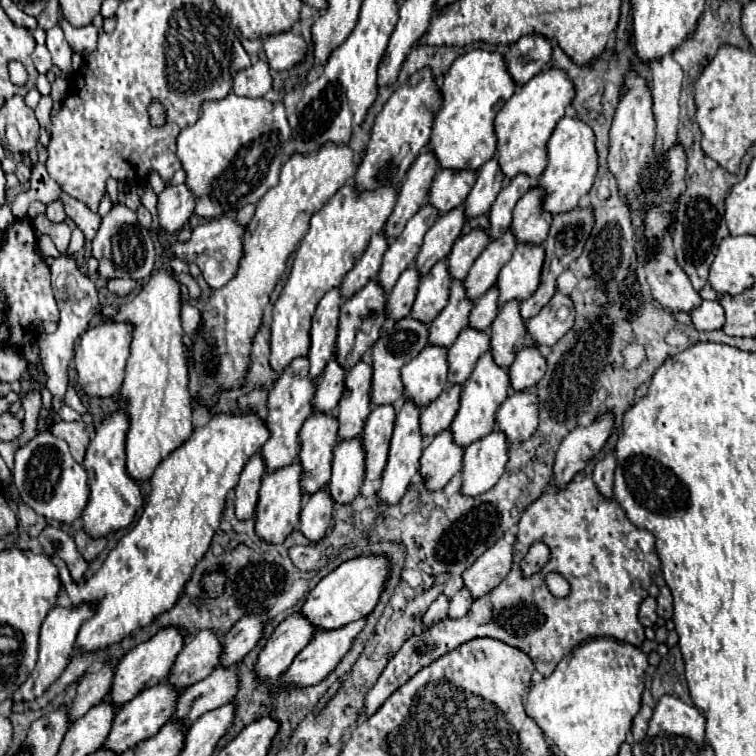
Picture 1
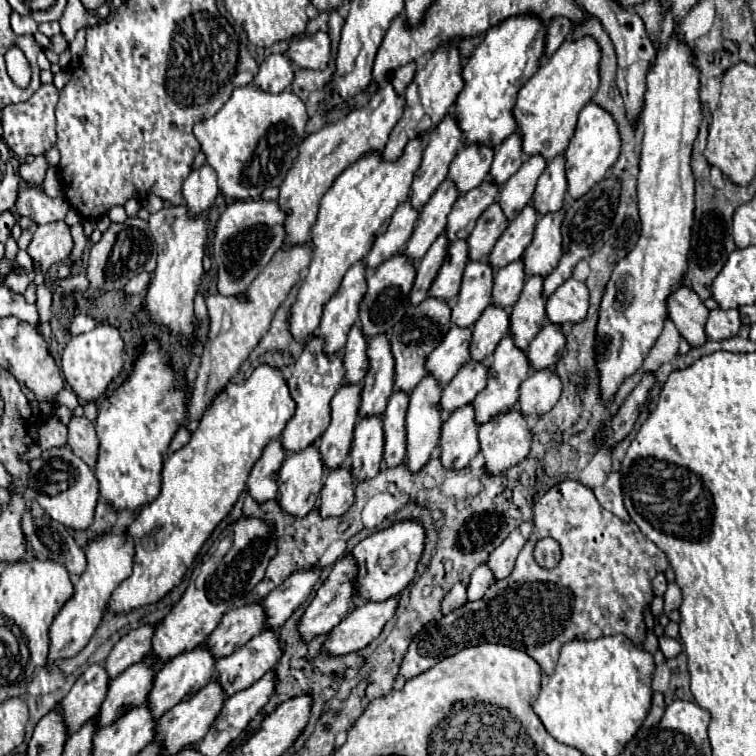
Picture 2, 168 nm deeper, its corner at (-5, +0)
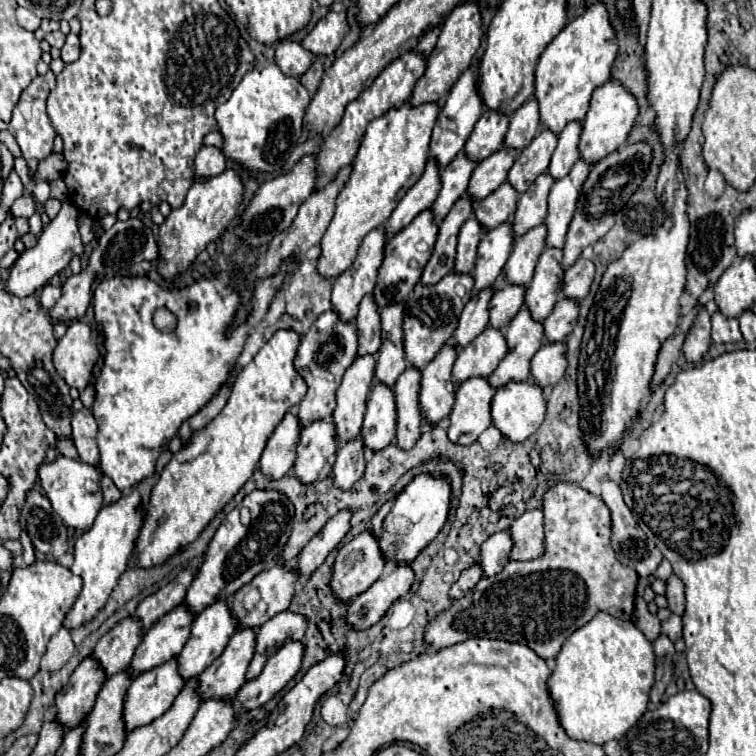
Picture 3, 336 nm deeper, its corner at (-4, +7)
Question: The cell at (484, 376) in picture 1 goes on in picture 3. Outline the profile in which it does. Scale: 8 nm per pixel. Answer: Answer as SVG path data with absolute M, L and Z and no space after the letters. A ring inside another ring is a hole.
M522 306L522 310L506 328L506 340L508 354L488 378L494 388L500 388L510 380L520 382L530 376L530 360L544 344L544 326L532 318L526 306Z

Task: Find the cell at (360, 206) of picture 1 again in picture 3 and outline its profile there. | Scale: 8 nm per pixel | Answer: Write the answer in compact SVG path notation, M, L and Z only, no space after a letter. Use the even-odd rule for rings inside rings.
M404 102L402 106L390 108L370 122L354 158L350 180L338 194L336 214L322 238L322 254L318 260L318 272L322 276L336 278L348 270L348 266L352 266L356 260L364 234L386 222L396 208L398 198L402 198L418 182L428 162L428 144L438 112L440 106L436 102L426 102L420 106Z

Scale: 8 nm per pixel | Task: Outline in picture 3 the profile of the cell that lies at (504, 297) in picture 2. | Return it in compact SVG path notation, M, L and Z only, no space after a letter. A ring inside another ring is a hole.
M542 222L516 240L514 250L504 266L504 274L508 282L524 284L524 286L532 282L538 256L546 248L546 234L548 234L548 228Z

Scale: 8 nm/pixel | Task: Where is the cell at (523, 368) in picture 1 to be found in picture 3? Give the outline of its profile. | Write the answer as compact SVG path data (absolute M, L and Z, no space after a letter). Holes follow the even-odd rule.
M560 298L552 314L544 320L544 336L548 342L564 340L578 322L578 302L572 298Z

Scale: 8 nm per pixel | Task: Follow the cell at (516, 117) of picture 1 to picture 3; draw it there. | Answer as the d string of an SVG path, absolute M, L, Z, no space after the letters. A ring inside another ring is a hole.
M604 2L592 4L584 14L576 16L560 34L546 46L536 68L534 96L540 104L542 126L560 134L572 120L582 120L588 112L594 88L602 86L612 72L612 64L618 54L616 30L610 24L610 16Z

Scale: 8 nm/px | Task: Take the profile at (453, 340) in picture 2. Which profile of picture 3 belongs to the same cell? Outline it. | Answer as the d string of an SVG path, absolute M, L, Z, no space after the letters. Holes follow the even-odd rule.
M484 288L480 292L476 292L470 302L464 306L458 328L454 332L454 342L456 346L466 346L468 342L472 342L486 326L490 320L490 300L494 296L494 288Z

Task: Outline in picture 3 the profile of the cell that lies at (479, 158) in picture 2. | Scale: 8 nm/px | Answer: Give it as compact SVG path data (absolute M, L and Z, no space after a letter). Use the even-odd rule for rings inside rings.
M488 108L476 122L474 132L464 146L464 152L474 160L482 160L488 154L492 154L492 150L500 150L506 132L508 132L508 116Z

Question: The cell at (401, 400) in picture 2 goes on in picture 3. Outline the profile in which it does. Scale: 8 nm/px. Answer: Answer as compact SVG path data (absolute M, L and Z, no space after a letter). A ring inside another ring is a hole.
M408 366L394 384L396 394L396 410L398 410L398 434L396 444L404 450L410 450L420 438L420 428L424 422L420 410L420 370Z

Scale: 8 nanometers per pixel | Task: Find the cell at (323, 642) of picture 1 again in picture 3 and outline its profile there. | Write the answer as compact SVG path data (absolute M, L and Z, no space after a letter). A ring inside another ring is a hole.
M398 564L386 578L378 578L366 592L358 594L358 596L352 600L352 604L350 604L350 608L348 608L348 622L352 622L356 630L366 630L366 628L370 628L372 624L376 624L376 622L386 614L386 610L390 608L390 604L392 604L394 600L398 600L398 598L402 598L404 594L408 594L412 582L414 582L414 570L412 570L412 566L410 566L410 564Z

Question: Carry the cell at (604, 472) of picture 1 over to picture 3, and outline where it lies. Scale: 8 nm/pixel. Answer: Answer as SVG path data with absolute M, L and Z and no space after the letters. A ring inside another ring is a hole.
M604 480L602 482L602 500L606 502L606 506L610 508L610 514L612 514L612 536L610 536L610 542L612 542L616 558L624 566L634 568L640 578L648 578L656 570L656 566L662 562L664 556L660 554L660 550L656 548L656 544L652 540L648 540L648 536L644 534L644 530L638 526L638 522L632 516L630 508L622 500L622 492L620 492L618 484L614 484L612 480Z

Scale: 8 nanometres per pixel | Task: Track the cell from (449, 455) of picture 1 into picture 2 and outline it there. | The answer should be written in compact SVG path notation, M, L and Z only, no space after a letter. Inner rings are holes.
M465 405L449 415L441 427L441 463L445 469L459 471L479 453L477 423L473 421L473 407Z

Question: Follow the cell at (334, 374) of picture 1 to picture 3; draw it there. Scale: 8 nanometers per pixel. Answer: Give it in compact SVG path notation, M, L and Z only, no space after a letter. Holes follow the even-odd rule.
M368 294L360 302L360 310L356 316L358 326L358 354L374 354L380 350L382 342L382 326L380 326L380 312L378 304L374 302L374 296Z

